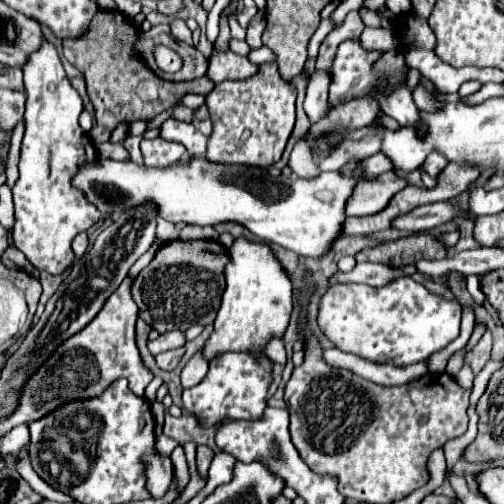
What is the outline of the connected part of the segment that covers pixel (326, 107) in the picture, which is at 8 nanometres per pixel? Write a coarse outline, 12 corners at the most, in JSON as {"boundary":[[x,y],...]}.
{"boundary":[[316,71],[308,83],[304,111],[312,125],[330,111],[330,77]]}

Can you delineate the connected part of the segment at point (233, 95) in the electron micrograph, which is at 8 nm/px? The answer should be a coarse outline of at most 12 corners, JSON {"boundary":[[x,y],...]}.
{"boundary":[[276,63],[222,81],[206,159],[268,167],[294,127]]}

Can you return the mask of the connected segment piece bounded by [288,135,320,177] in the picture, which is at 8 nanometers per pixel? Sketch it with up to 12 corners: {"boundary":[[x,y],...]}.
{"boundary":[[302,135],[288,161],[298,177],[320,173]]}

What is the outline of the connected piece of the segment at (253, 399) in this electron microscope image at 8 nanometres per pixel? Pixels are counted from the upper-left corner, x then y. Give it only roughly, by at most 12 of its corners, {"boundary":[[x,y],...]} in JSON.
{"boundary":[[226,351],[182,403],[200,427],[258,419],[272,359]]}

